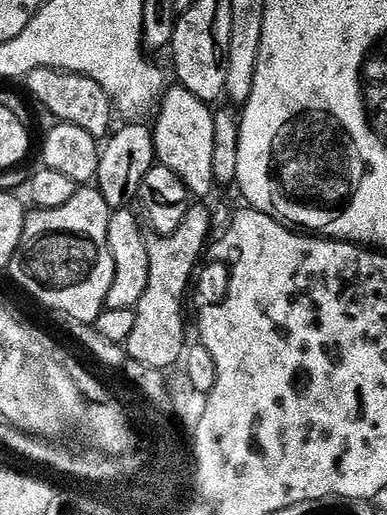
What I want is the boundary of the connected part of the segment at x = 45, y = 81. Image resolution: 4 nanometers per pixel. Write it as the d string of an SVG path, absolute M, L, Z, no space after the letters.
M35 68L26 77L28 88L32 96L61 124L73 124L78 130L86 130L90 138L97 142L108 139L113 131L112 116L114 117L114 105L112 97L98 82L86 78L77 72L65 72L59 68Z

